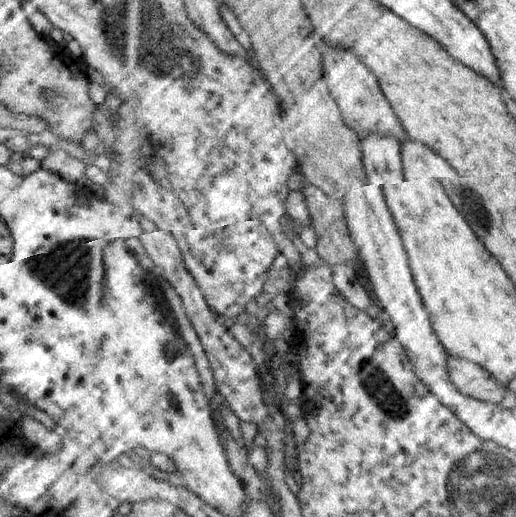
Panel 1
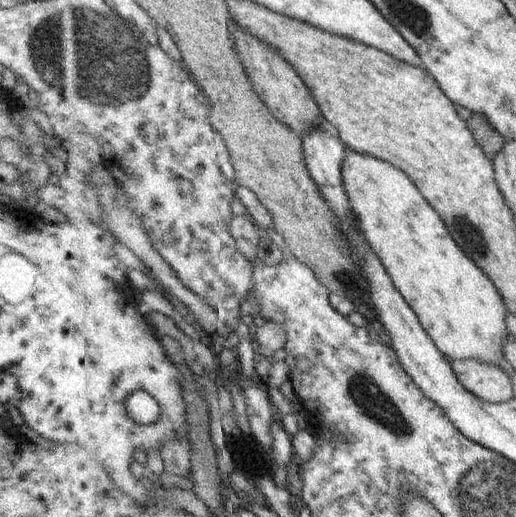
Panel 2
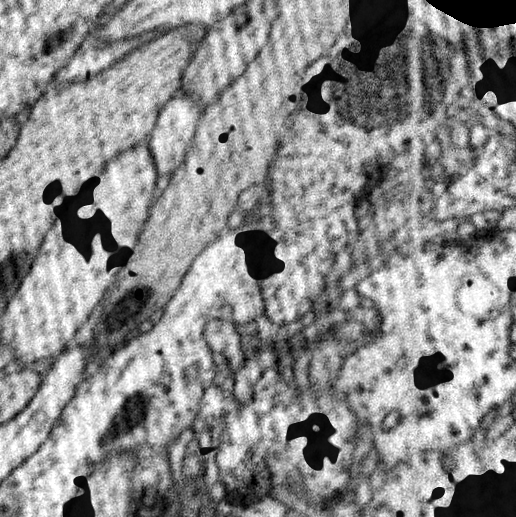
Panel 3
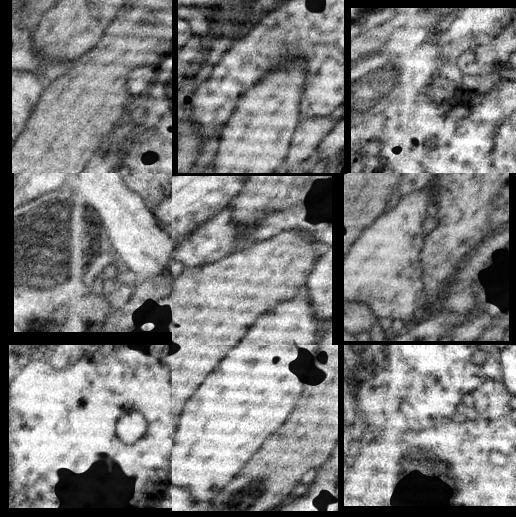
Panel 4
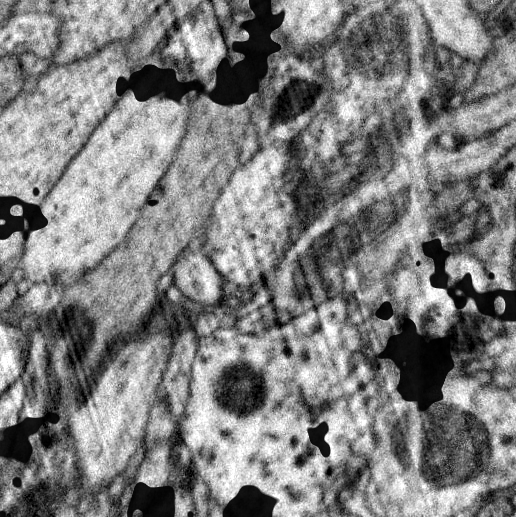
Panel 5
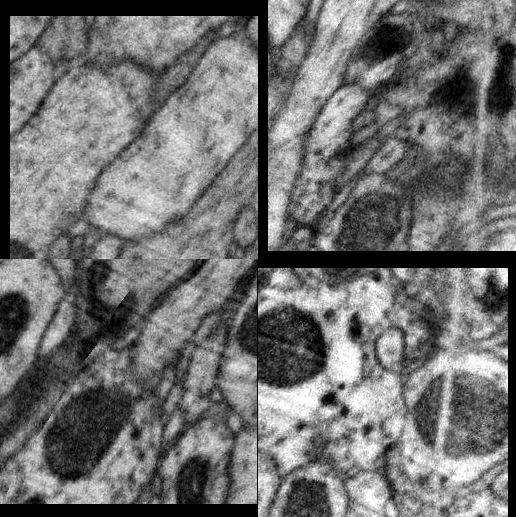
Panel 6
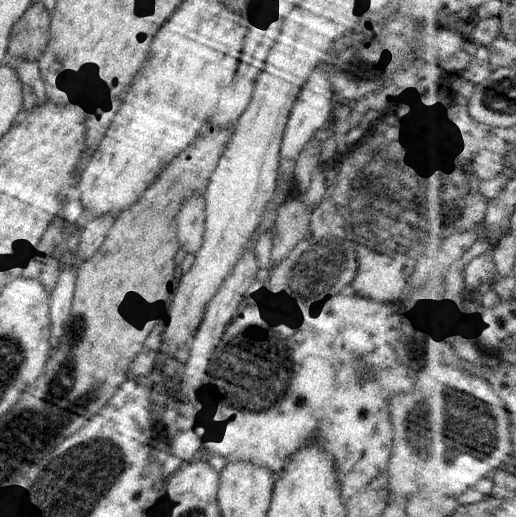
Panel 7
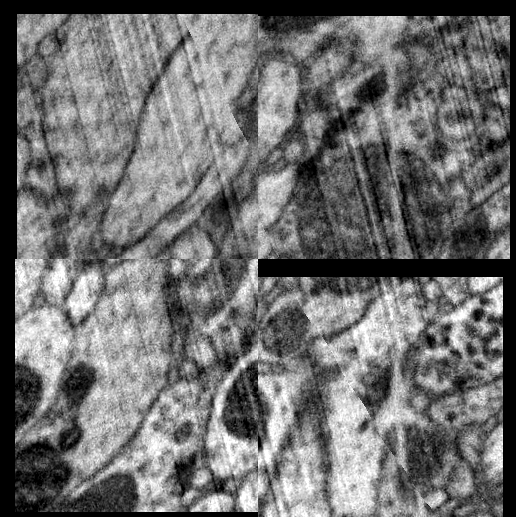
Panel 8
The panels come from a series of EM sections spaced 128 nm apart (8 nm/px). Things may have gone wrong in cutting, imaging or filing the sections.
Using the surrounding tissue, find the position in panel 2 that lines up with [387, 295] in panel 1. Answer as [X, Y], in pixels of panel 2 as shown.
[375, 309]

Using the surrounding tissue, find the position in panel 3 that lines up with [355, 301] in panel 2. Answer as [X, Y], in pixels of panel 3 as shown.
[140, 311]

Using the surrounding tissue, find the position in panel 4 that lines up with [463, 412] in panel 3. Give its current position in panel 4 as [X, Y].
[440, 410]

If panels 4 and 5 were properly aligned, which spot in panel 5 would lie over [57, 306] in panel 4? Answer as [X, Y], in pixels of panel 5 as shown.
[398, 104]

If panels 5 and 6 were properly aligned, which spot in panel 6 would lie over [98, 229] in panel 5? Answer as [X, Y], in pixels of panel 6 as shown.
[155, 218]

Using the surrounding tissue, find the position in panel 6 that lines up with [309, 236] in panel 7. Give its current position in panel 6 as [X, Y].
[348, 200]

